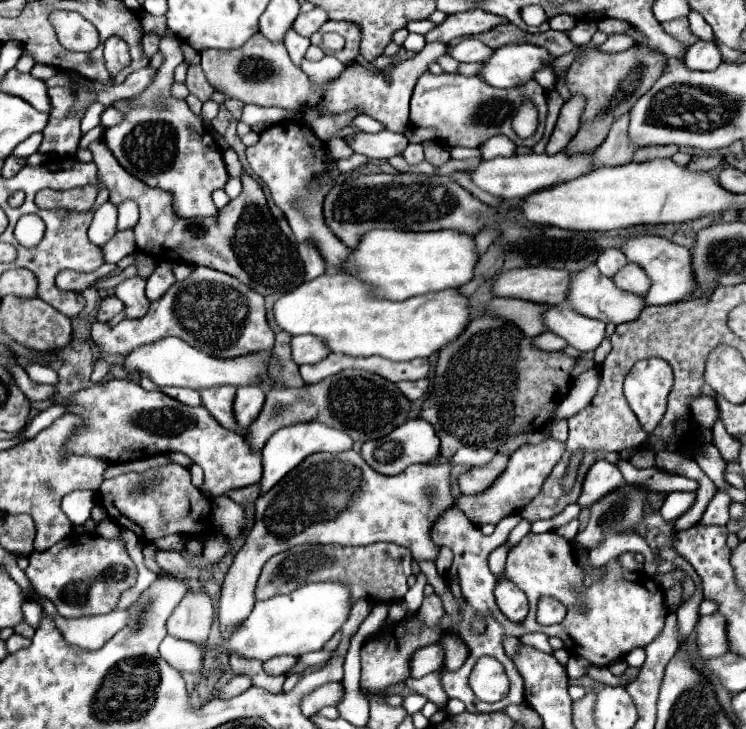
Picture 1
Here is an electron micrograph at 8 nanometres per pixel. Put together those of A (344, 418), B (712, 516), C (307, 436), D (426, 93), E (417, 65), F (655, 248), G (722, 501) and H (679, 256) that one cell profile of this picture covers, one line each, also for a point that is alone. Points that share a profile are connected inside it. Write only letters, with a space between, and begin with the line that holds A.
A
B G
C
D
E
F H

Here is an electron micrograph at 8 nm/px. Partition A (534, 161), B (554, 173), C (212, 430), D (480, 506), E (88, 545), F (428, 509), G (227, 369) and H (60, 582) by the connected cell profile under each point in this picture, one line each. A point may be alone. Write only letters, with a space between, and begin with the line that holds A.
A B
C
D
E H
F
G

